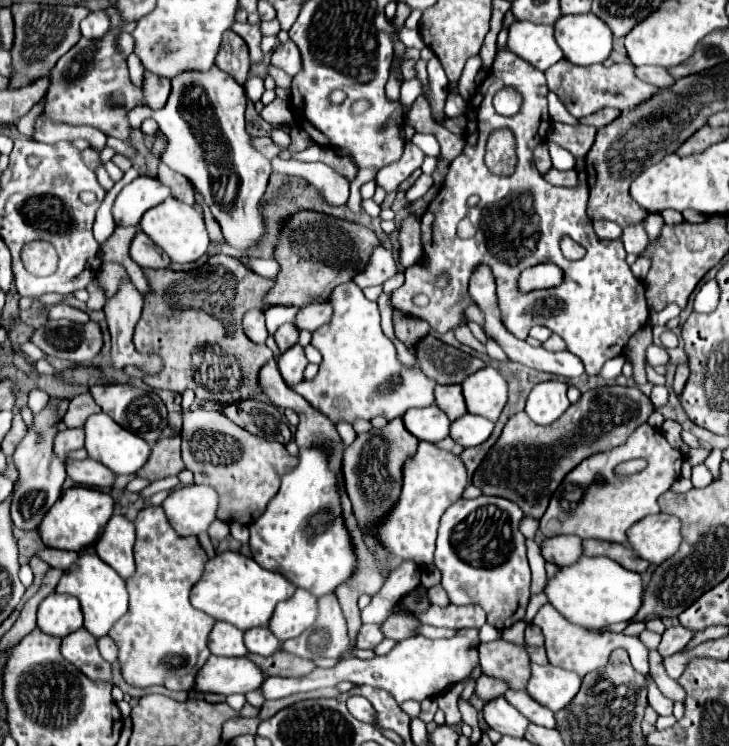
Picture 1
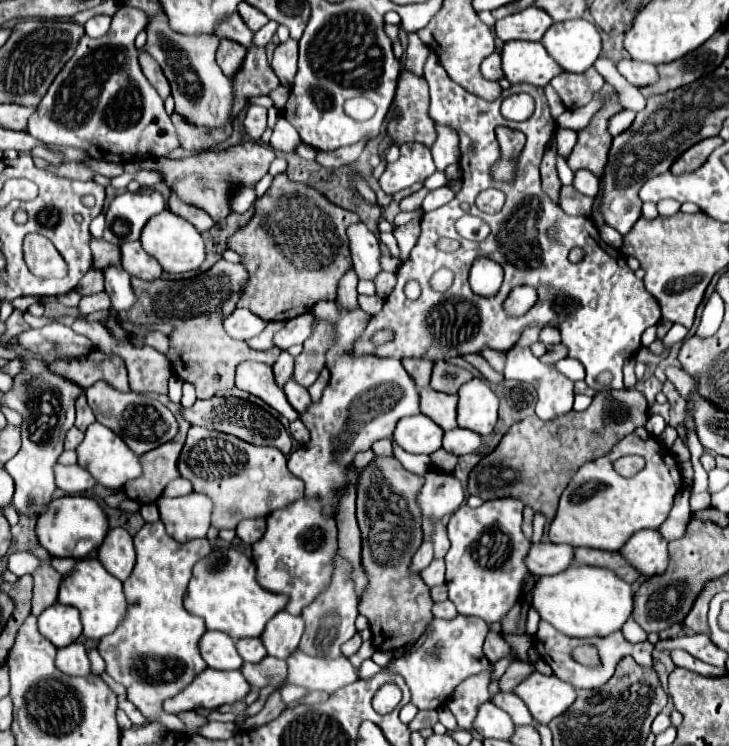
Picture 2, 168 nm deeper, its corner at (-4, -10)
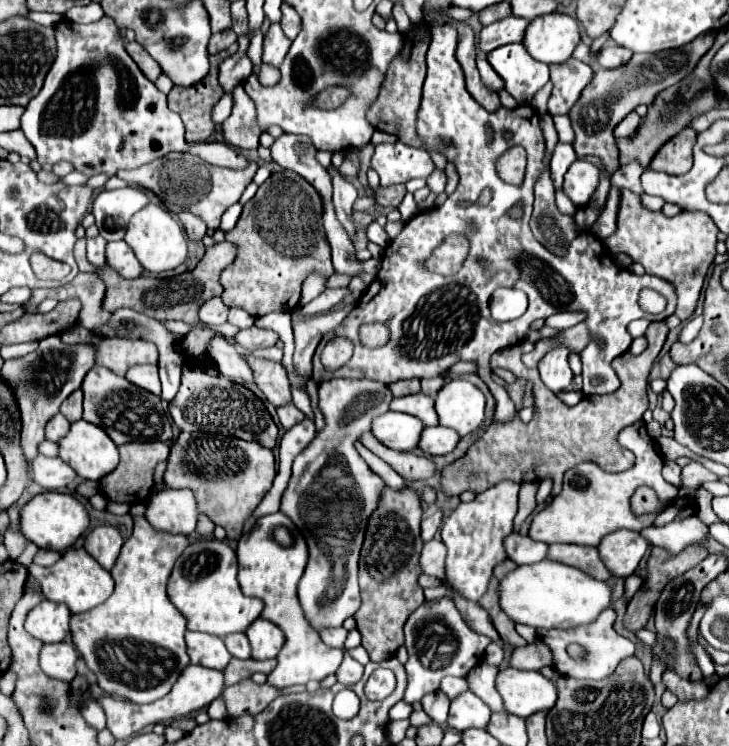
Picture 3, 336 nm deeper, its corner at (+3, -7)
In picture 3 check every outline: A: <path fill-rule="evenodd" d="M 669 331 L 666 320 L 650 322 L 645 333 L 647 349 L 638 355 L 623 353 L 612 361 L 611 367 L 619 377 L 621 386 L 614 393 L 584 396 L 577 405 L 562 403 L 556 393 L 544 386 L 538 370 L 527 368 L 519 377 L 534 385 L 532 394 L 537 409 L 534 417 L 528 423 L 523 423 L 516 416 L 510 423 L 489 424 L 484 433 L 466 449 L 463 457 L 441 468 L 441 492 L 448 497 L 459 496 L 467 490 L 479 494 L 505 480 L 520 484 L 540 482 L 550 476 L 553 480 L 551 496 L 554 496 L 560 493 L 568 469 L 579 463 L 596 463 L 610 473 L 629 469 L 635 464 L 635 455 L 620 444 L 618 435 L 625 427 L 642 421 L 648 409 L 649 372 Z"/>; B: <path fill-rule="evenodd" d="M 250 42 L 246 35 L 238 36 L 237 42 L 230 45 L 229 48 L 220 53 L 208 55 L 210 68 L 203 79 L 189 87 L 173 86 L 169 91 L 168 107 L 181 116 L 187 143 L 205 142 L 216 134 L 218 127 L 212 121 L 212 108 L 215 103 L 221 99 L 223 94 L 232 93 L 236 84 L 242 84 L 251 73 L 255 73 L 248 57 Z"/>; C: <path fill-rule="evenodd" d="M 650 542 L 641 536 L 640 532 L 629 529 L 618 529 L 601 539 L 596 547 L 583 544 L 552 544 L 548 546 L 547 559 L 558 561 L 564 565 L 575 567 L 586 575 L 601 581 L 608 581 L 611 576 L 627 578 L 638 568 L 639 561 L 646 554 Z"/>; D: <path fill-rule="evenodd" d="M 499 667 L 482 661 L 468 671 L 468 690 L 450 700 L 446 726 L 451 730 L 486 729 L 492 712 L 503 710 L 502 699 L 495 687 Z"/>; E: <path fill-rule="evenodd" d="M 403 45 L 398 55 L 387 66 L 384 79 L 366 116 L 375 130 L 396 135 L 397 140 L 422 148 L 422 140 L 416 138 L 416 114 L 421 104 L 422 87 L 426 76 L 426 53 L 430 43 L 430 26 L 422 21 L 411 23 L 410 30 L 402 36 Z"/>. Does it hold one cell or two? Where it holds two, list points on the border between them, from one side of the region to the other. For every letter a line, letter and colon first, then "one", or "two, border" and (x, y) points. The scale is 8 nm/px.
A: one
B: two, border (237, 41), (237, 49), (217, 67), (218, 84), (224, 93)
C: two, border (596, 547), (599, 557), (611, 575)
D: two, border (467, 690), (471, 690), (492, 711)
E: one

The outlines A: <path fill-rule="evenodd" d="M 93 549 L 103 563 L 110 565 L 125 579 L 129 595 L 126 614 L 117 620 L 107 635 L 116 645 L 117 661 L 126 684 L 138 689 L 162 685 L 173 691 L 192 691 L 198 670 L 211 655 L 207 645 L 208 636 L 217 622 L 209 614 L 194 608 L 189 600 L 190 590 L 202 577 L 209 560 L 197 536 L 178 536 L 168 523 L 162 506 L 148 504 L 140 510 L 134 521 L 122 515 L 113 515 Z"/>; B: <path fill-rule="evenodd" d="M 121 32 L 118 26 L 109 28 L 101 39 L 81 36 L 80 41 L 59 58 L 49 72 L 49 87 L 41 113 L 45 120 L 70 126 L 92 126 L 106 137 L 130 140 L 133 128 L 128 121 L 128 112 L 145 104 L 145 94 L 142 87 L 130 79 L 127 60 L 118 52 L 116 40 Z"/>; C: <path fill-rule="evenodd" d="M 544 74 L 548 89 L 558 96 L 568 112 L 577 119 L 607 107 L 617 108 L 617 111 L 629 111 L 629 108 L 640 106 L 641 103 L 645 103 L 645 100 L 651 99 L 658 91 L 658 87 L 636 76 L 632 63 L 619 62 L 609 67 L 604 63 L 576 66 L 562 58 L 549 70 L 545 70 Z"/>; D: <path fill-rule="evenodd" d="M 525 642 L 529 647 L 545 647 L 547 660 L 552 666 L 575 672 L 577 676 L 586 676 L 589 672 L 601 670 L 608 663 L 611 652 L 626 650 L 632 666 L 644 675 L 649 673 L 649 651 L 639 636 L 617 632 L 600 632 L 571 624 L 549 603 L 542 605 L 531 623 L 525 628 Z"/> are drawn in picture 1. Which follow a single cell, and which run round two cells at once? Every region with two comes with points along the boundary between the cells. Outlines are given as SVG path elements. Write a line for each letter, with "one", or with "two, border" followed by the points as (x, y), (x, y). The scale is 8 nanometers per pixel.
A: two, border (133, 521), (134, 543), (132, 555), (135, 570), (132, 575), (125, 579)
B: one
C: one
D: two, border (531, 623), (535, 624), (541, 631), (543, 645)

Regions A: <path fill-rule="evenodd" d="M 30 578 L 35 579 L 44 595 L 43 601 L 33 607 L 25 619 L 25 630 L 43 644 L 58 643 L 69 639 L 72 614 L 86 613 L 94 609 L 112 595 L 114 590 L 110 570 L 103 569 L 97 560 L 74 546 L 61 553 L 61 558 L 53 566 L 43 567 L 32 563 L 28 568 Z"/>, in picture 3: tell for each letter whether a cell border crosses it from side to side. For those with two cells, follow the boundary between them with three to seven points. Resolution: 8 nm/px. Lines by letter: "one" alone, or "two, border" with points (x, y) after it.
A: two, border (44, 598), (55, 602), (62, 602), (72, 613)

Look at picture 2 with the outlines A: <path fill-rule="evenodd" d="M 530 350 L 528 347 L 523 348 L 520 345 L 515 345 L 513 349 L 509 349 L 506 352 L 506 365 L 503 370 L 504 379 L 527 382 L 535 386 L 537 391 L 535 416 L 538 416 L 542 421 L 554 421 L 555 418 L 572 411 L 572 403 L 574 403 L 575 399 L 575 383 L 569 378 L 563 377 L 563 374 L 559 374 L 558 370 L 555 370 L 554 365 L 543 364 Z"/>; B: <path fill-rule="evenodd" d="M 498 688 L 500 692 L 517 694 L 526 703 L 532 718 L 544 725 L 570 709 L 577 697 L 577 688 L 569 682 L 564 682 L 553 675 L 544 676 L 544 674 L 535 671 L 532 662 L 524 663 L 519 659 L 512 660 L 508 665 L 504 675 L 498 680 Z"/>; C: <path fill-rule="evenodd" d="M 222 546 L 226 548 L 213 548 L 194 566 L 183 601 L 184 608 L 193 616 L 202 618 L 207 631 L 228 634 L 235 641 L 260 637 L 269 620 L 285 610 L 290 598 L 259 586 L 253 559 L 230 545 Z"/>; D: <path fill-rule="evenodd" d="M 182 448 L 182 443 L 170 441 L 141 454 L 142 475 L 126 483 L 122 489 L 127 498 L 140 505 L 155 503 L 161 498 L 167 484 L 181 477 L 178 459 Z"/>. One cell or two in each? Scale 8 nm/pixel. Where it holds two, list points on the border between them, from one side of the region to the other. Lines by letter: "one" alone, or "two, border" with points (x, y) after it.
A: one
B: two, border (534, 671), (531, 671), (515, 686), (514, 692)
C: one
D: one

